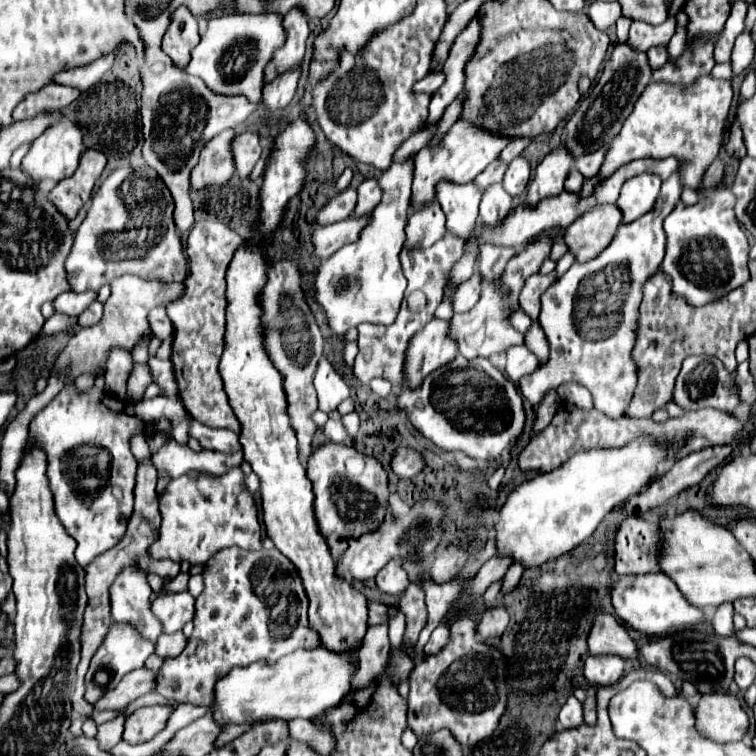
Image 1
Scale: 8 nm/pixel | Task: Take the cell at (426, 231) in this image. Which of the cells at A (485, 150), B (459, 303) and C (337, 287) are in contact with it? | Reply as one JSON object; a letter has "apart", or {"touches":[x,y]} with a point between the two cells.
{"A":{"touches":[427,204]},"B":"apart","C":{"touches":[404,230]}}

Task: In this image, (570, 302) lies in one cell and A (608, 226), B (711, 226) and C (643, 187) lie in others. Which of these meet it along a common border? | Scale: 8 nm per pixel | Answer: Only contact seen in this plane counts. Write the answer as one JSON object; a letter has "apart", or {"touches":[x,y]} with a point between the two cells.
{"A":{"touches":[602,250]},"B":{"touches":[665,234]},"C":{"touches":[651,207]}}

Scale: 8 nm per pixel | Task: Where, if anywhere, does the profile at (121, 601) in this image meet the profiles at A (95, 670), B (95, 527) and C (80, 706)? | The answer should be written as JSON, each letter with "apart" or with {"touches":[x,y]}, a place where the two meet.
{"A":{"touches":[135,631]},"B":"apart","C":{"touches":[114,581]}}

